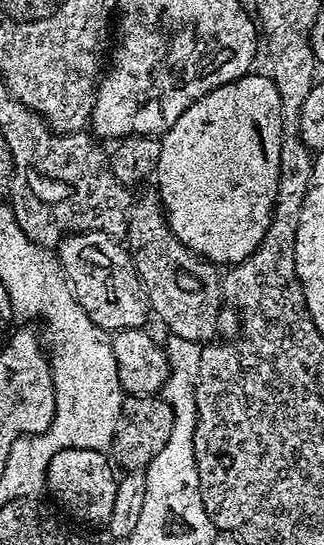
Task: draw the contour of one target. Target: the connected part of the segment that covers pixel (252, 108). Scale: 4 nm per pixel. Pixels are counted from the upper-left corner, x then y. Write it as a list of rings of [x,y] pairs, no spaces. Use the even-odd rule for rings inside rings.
[[[248,73],[240,79],[234,79],[232,83],[221,85],[205,97],[201,97],[181,117],[177,117],[175,124],[168,129],[161,139],[161,157],[157,168],[157,194],[162,203],[163,212],[167,216],[168,225],[173,233],[188,247],[189,250],[207,259],[216,265],[234,265],[245,261],[261,245],[265,228],[271,223],[275,210],[275,198],[279,188],[279,166],[281,165],[281,141],[283,140],[283,114],[281,113],[281,97],[277,93],[277,85],[271,79],[270,74],[255,75]]]

